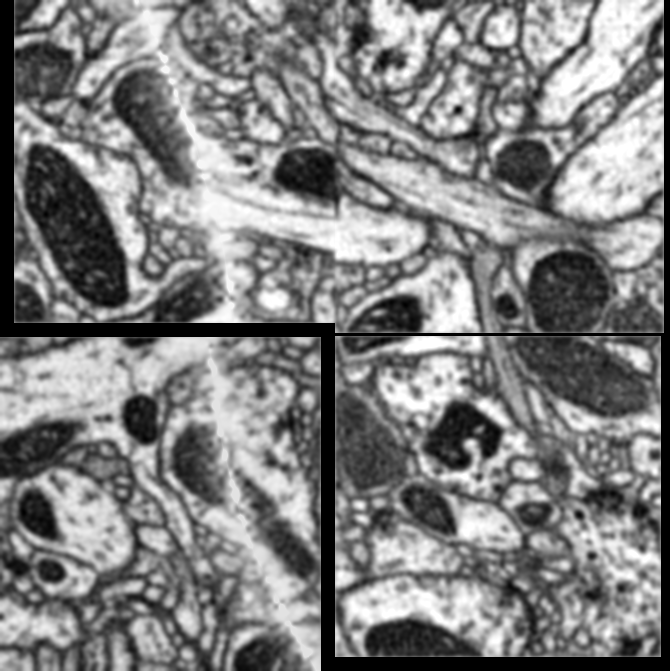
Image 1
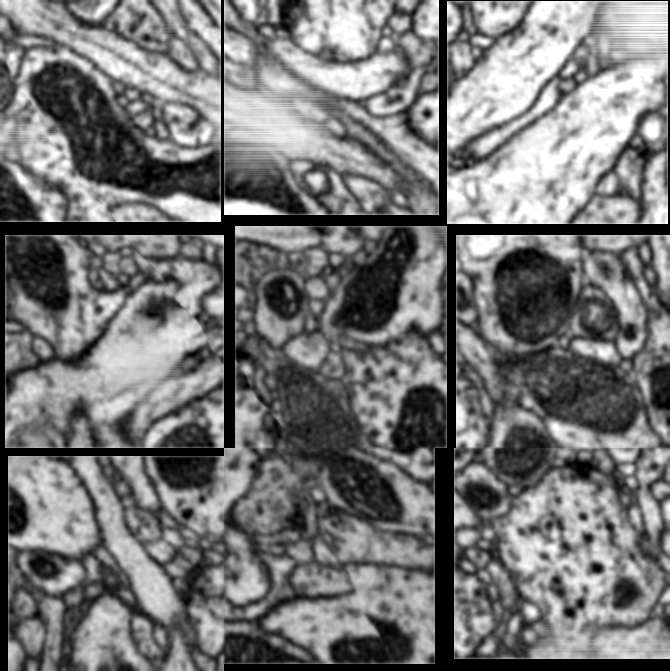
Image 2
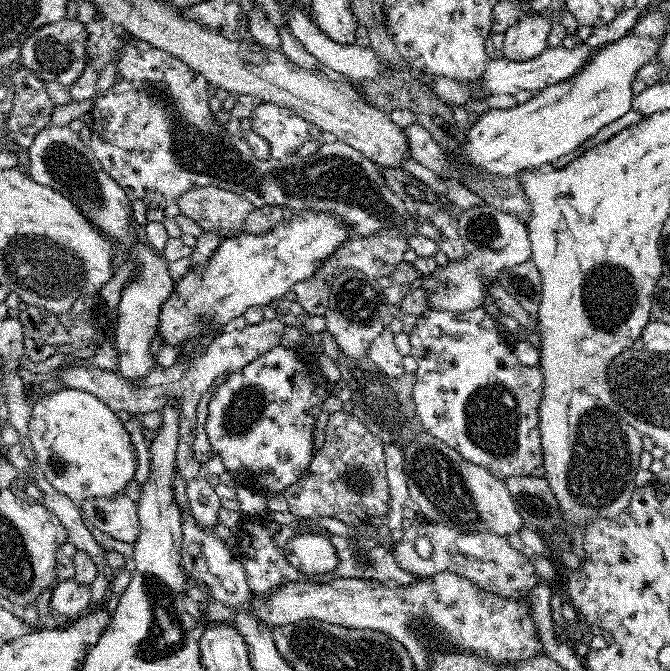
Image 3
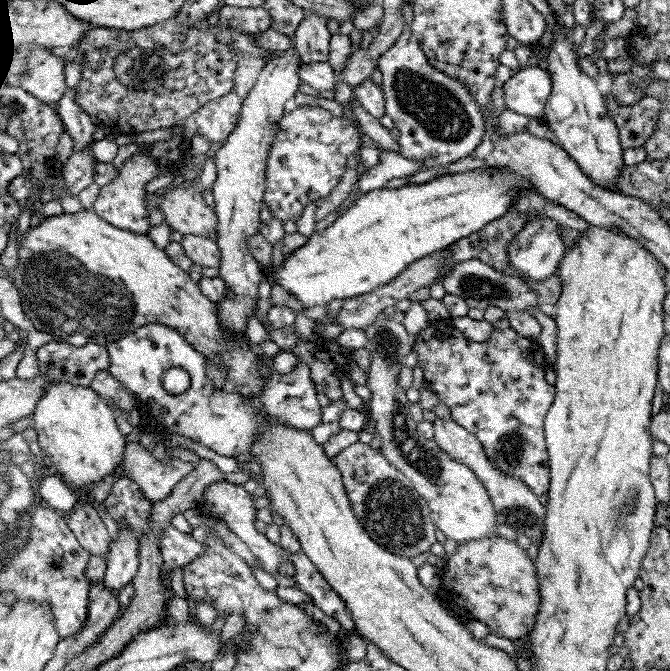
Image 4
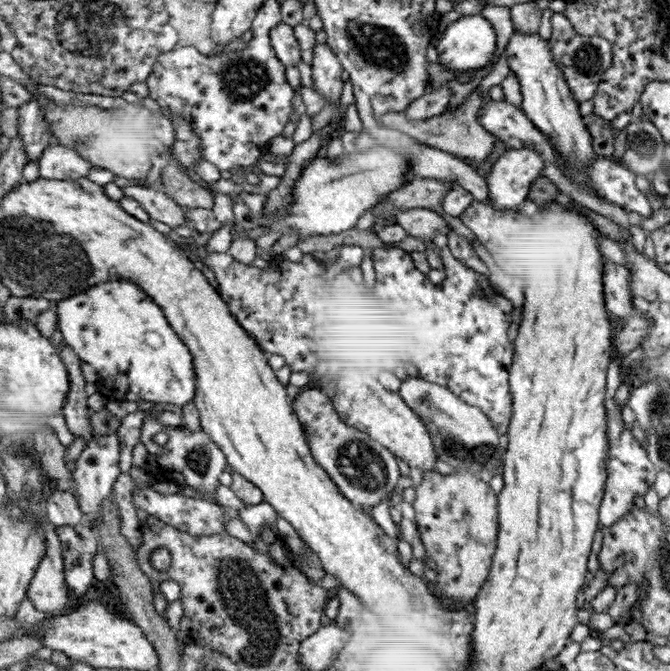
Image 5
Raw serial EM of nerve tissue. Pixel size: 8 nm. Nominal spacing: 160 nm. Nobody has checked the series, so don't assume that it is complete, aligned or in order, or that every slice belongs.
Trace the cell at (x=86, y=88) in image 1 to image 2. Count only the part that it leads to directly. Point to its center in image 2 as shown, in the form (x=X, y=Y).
(x=96, y=8)

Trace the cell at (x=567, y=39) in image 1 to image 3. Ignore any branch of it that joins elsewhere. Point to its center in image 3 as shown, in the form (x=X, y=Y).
(x=593, y=6)

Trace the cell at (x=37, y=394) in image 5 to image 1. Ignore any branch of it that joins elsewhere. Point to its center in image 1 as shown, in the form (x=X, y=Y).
(x=61, y=509)

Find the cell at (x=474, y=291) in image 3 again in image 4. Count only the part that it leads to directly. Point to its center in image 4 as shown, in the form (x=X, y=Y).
(x=537, y=250)

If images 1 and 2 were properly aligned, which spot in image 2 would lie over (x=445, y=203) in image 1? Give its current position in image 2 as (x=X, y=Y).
(x=388, y=178)

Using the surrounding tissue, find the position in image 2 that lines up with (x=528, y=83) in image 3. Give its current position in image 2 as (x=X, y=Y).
(x=429, y=72)

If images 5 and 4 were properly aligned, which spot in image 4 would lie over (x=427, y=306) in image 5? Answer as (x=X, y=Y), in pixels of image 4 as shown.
(x=467, y=359)

